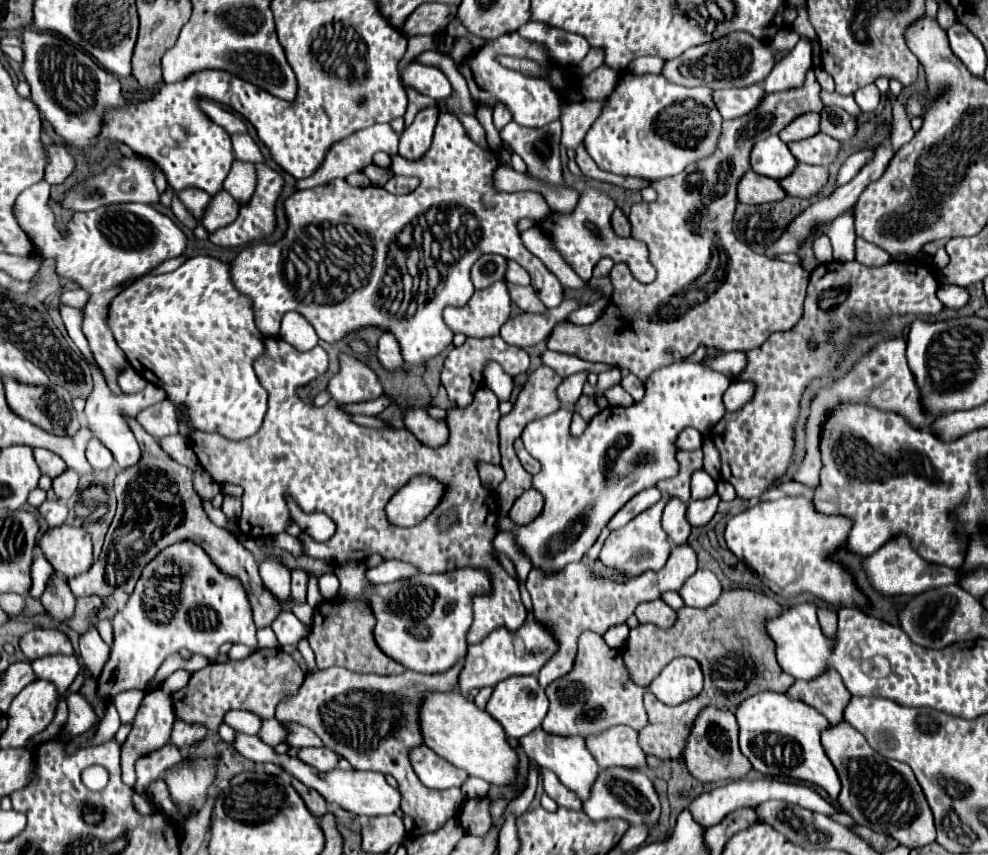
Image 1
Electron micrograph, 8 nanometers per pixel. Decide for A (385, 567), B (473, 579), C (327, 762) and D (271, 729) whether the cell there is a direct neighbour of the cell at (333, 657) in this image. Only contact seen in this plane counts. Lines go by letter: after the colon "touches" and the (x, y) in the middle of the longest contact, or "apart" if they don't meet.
A: apart
B: touches (372, 629)
C: apart
D: apart

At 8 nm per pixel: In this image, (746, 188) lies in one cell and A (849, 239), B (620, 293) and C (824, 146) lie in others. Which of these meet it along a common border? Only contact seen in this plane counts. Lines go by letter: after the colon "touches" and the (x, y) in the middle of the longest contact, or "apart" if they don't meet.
A: apart
B: touches (738, 185)
C: apart

